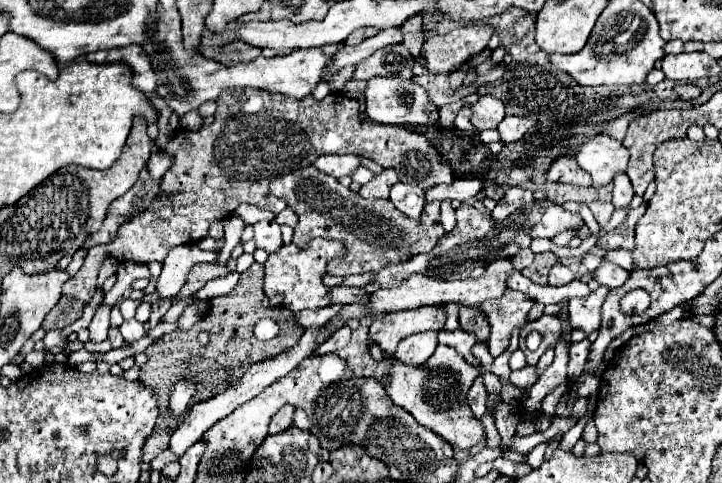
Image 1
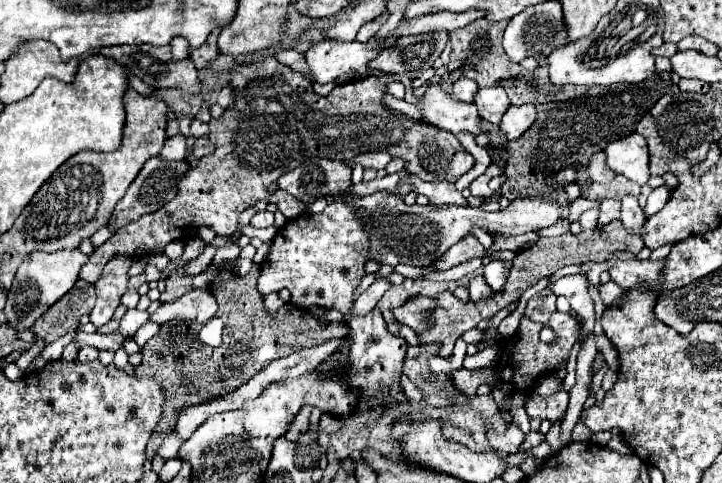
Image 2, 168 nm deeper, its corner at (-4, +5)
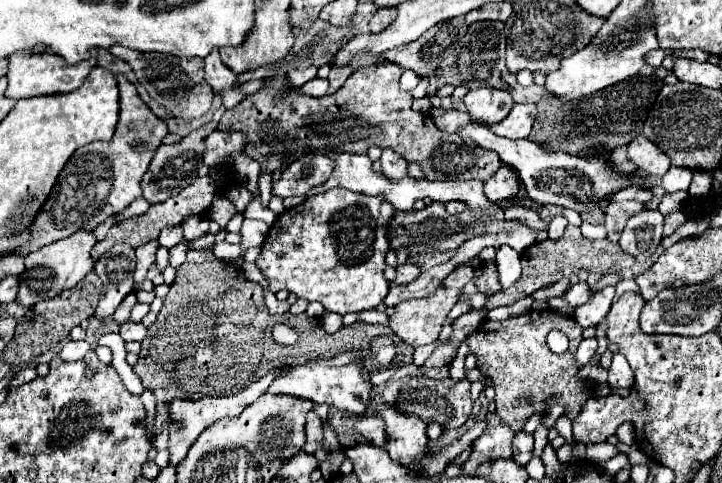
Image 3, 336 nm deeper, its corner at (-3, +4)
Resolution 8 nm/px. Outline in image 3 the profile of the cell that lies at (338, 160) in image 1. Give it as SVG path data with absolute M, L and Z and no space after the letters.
M383 149L381 165L383 165L383 173L387 179L399 181L399 179L409 175L407 173L407 161L401 155L397 155L393 149Z

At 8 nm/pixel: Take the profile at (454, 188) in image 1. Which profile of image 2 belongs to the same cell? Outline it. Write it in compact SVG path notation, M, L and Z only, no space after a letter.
M490 164L488 170L486 170L482 176L478 176L478 178L470 184L472 196L478 196L478 198L490 198L490 196L494 194L494 190L490 190L490 180L492 180L494 176L500 176L500 174L502 174L502 170L500 170L496 164Z

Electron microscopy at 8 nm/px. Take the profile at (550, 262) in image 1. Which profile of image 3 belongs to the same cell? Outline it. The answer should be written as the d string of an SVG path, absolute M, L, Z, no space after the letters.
M569 225L565 229L565 235L559 239L559 241L543 241L543 243L535 243L531 245L529 249L523 251L521 255L521 265L523 265L523 275L519 277L519 281L515 281L515 285L511 285L509 289L503 289L495 295L489 297L487 305L485 305L485 311L489 309L495 309L495 307L501 307L501 305L511 305L515 303L517 299L521 297L527 297L531 295L533 291L549 285L549 283L557 283L559 279L563 277L571 277L571 275L577 275L581 269L589 271L589 273L595 273L595 275L607 275L607 273L619 273L623 269L629 269L633 267L635 259L631 255L625 255L621 251L621 247L617 243L611 243L607 239L601 239L601 241L589 241L581 235L579 227L573 227Z

